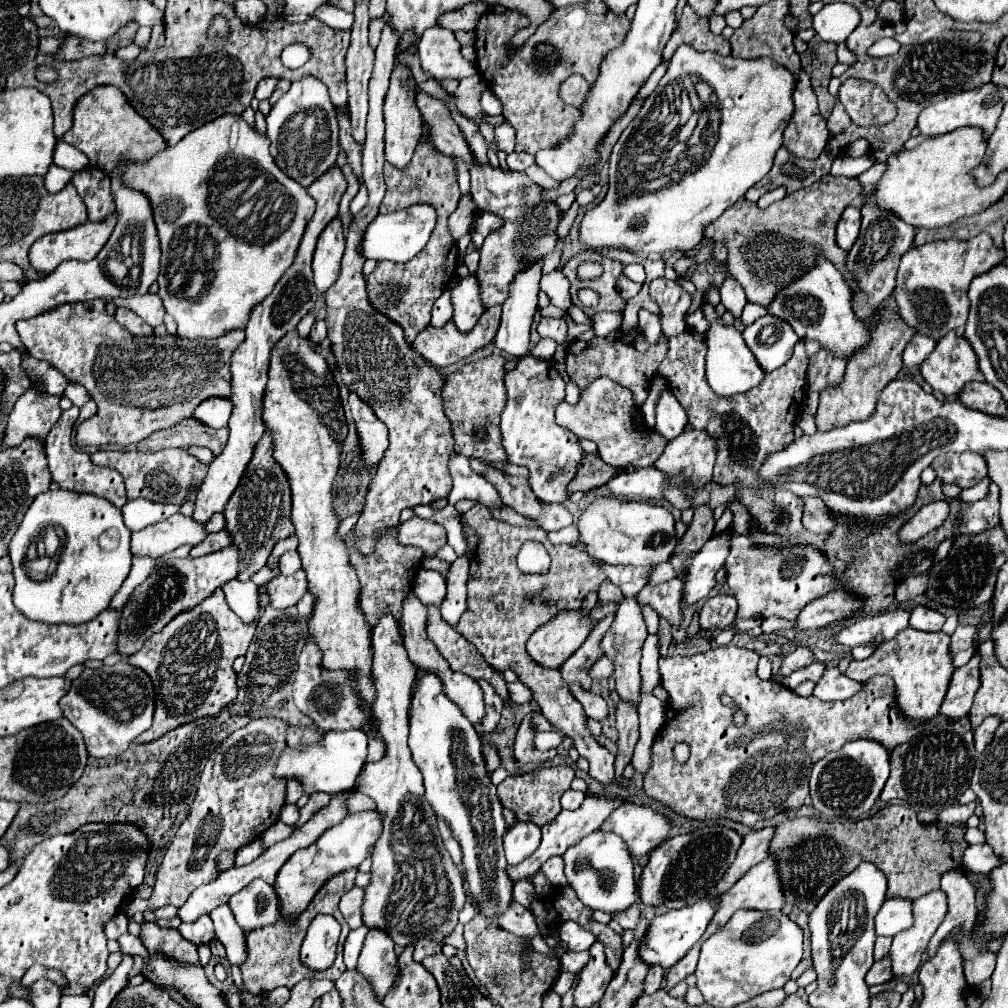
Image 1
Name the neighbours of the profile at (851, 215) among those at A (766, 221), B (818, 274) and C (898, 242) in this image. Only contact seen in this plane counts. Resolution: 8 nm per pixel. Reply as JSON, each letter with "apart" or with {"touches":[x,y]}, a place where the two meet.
{"A":{"touches":[836,228]},"B":"apart","C":{"touches":[859,227]}}

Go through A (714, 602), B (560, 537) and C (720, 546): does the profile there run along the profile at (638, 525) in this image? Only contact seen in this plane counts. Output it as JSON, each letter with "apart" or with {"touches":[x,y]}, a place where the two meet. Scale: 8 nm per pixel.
{"A":"apart","B":{"touches":[578,532]},"C":"apart"}

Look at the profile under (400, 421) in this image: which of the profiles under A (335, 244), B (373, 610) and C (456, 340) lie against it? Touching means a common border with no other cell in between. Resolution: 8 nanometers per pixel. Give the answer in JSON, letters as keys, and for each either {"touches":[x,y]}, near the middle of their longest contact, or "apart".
{"A":{"touches":[339,266]},"B":{"touches":[373,539]},"C":{"touches":[424,358]}}

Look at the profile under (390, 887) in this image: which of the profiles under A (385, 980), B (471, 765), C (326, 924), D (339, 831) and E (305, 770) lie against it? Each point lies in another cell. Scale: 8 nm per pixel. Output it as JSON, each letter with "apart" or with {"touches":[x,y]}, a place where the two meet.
{"A":{"touches":[384,931]},"B":{"touches":[411,753]},"C":"apart","D":{"touches":[382,825]},"E":{"touches":[358,775]}}

